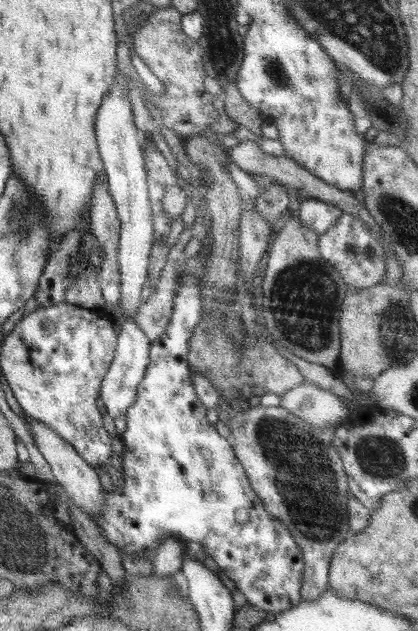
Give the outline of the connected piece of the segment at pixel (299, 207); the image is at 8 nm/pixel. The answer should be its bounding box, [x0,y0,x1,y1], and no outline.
[294,197,343,234]

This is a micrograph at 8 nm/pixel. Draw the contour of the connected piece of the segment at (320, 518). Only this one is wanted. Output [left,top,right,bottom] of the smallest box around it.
[226,405,353,601]

